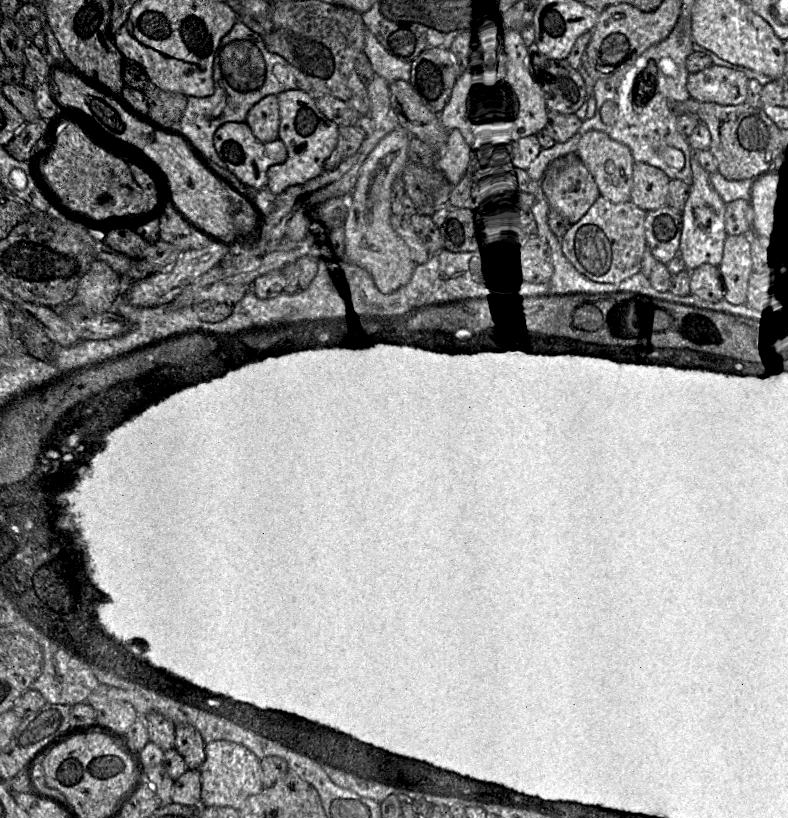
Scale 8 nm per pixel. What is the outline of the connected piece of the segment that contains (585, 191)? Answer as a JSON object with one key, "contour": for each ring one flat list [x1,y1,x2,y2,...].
{"contour":[[573,154,552,161,540,181,540,186,550,210,559,213,570,224,577,222,600,197,600,191,592,175,580,158,574,157]]}

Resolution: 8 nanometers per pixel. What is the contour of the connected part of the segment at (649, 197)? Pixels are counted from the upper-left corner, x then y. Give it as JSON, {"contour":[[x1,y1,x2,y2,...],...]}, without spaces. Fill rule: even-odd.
{"contour":[[635,161,630,201,648,212,667,204,670,178,661,169]]}

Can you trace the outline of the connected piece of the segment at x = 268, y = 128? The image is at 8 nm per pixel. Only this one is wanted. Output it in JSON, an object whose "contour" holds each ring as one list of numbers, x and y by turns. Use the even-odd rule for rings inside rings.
{"contour":[[268,95,248,112,246,122,253,135,262,143,279,139,279,104,277,96]]}

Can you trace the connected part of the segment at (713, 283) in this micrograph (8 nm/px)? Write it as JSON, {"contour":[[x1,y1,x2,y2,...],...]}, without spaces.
{"contour":[[702,264,691,271,690,293,708,301,724,298,719,266]]}

